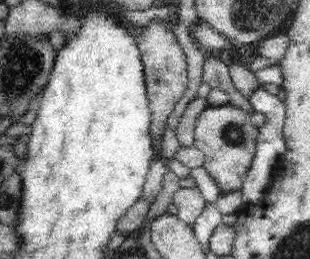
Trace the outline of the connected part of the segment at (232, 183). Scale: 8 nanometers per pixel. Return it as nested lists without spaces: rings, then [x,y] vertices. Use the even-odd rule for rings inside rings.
[[[231,103],[208,105],[197,115],[194,127],[194,147],[204,155],[204,167],[221,189],[233,192],[242,188],[243,182],[256,154],[258,128],[252,123],[252,113]]]

